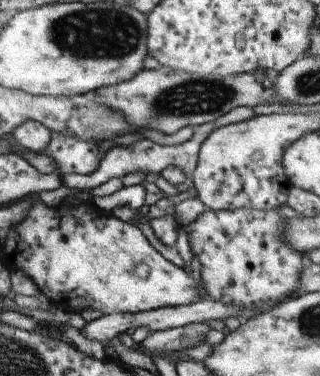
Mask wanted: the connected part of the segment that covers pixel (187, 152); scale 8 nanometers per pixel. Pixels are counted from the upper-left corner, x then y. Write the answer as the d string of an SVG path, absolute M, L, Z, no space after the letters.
M237 106L237 108L229 110L229 112L226 112L223 116L215 118L213 122L195 126L192 137L178 145L157 145L148 139L137 140L134 143L130 143L130 145L113 145L100 158L97 170L94 170L91 174L87 174L87 176L85 176L85 174L59 173L57 174L58 184L71 189L92 189L95 186L99 186L99 184L103 184L103 182L107 182L107 180L111 180L111 178L121 179L122 176L129 174L129 172L143 172L144 175L148 172L154 172L159 175L160 172L167 167L178 168L186 177L185 180L190 181L196 168L198 144L204 140L206 134L215 128L247 120L254 115L252 107Z

